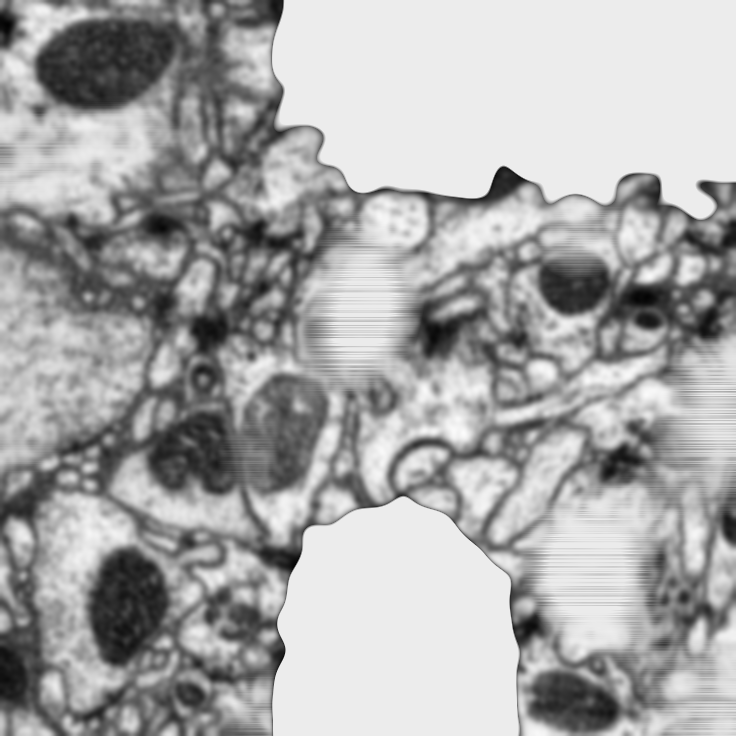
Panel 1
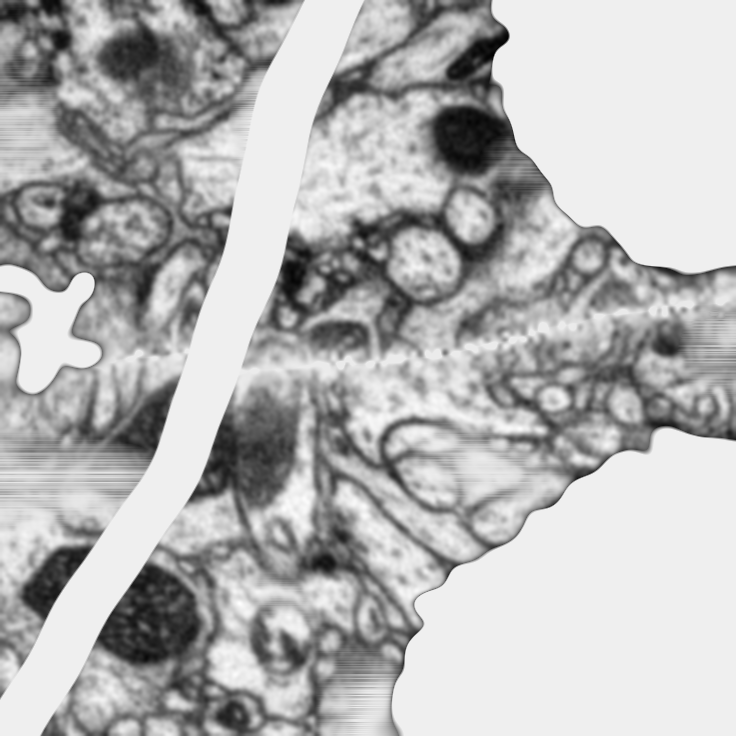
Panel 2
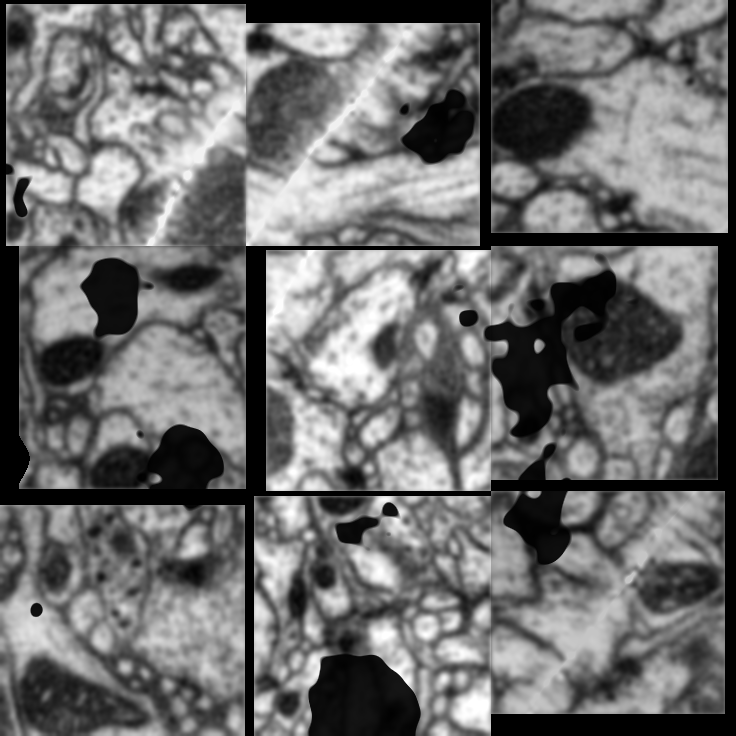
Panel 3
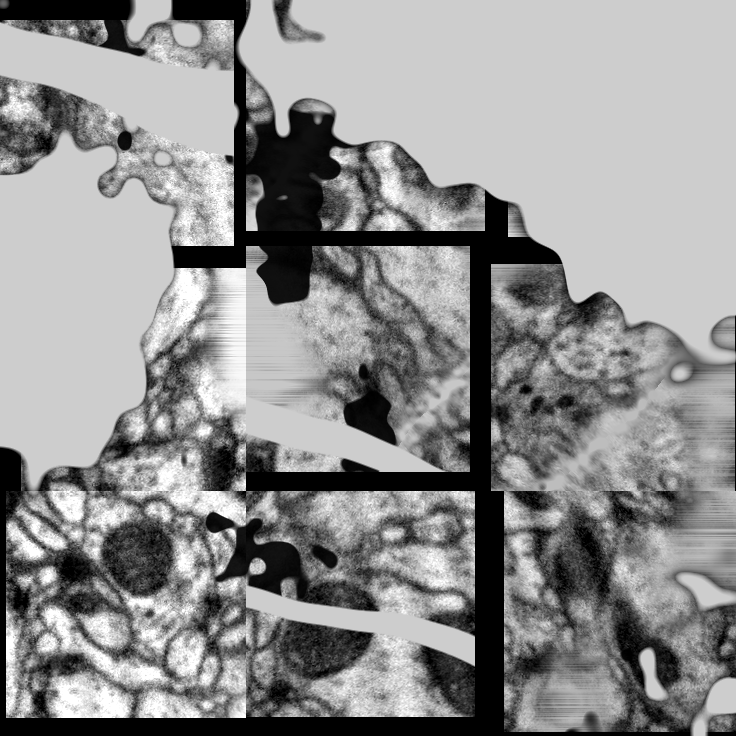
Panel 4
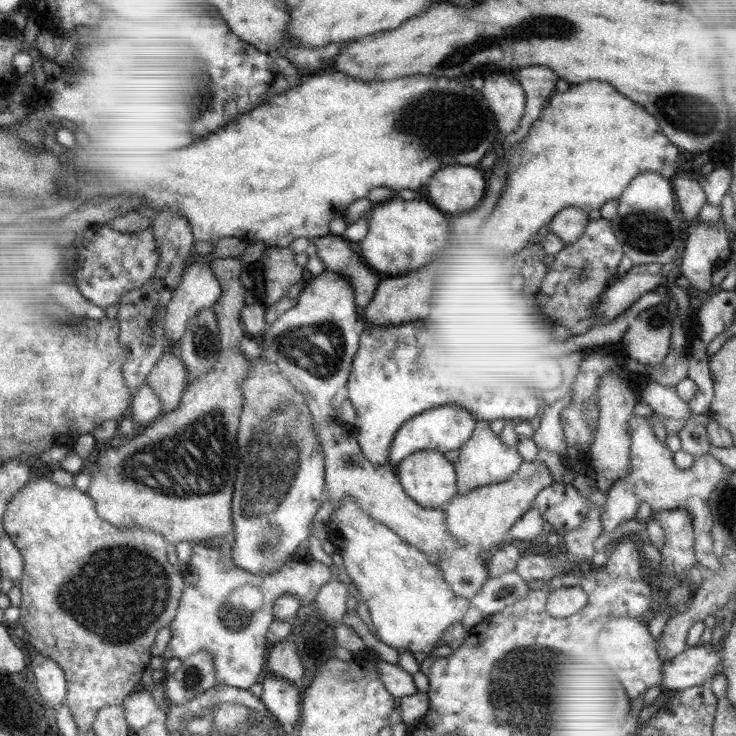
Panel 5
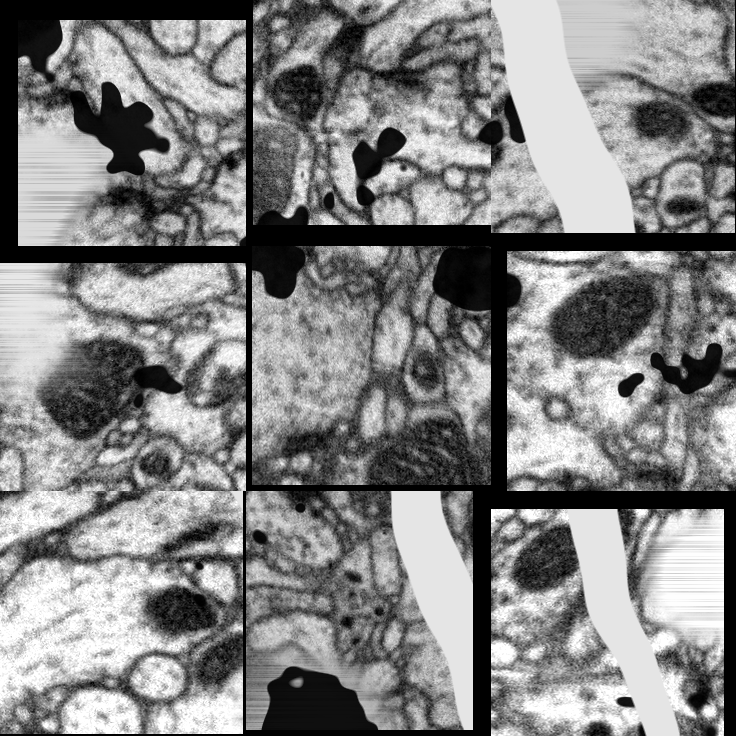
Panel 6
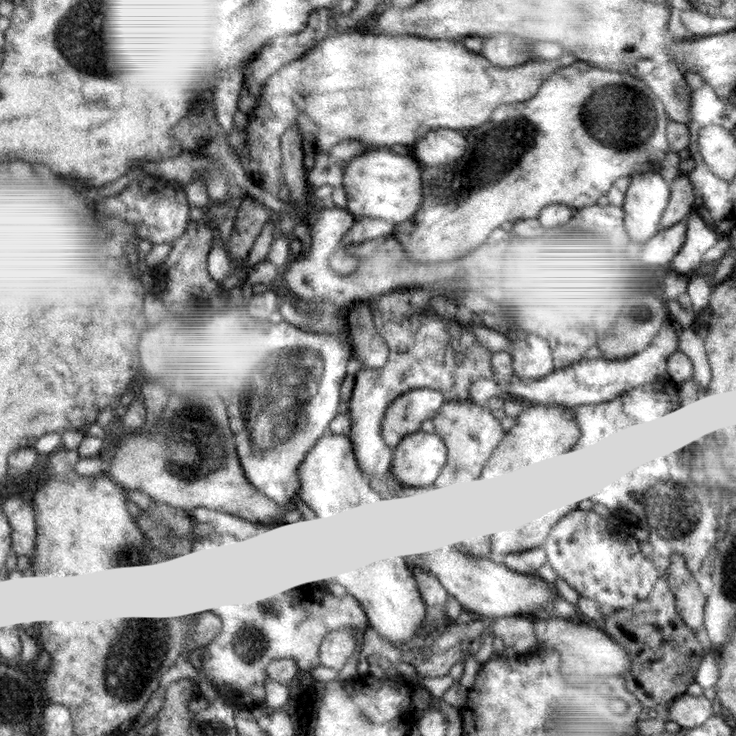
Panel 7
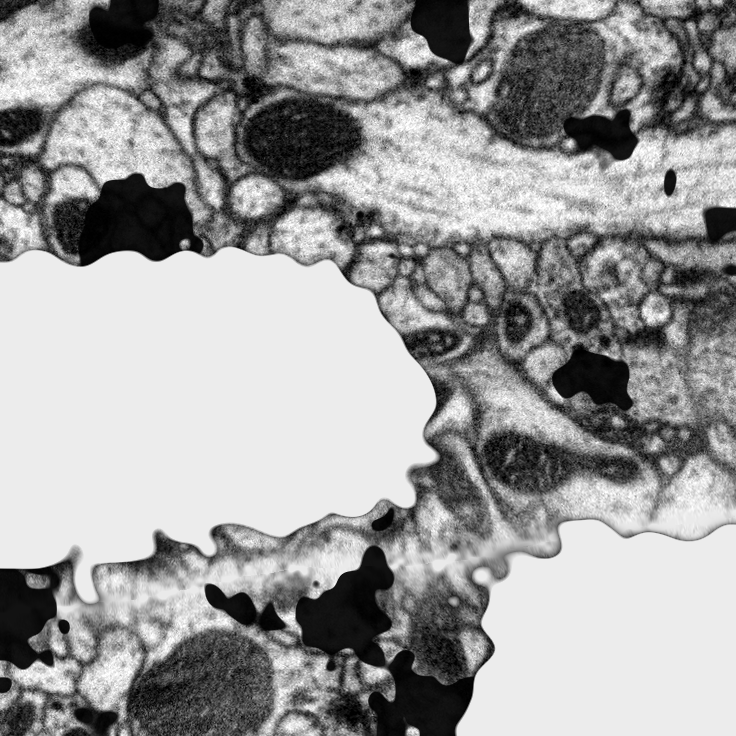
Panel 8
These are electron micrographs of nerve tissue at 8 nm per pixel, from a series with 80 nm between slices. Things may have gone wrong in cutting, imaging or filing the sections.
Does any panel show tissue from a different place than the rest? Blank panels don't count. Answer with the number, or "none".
none

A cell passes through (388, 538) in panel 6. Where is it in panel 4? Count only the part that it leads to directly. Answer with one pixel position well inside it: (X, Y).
(514, 362)

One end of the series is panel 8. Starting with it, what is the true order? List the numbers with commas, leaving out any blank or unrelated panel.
8, 3, 5, 2, 6, 1, 7, 4

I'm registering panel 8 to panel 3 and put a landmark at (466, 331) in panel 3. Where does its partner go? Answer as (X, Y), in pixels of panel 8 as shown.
(459, 580)

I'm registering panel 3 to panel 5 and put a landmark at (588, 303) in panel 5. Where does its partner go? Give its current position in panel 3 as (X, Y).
(390, 565)

